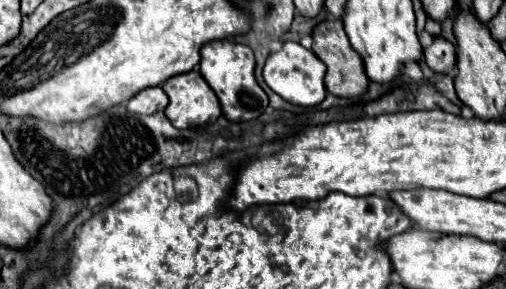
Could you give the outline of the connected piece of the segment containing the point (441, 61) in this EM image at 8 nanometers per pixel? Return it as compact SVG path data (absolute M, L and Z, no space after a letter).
M442 35L432 37L432 45L424 49L424 59L436 73L450 73L450 67L456 61L456 47Z

